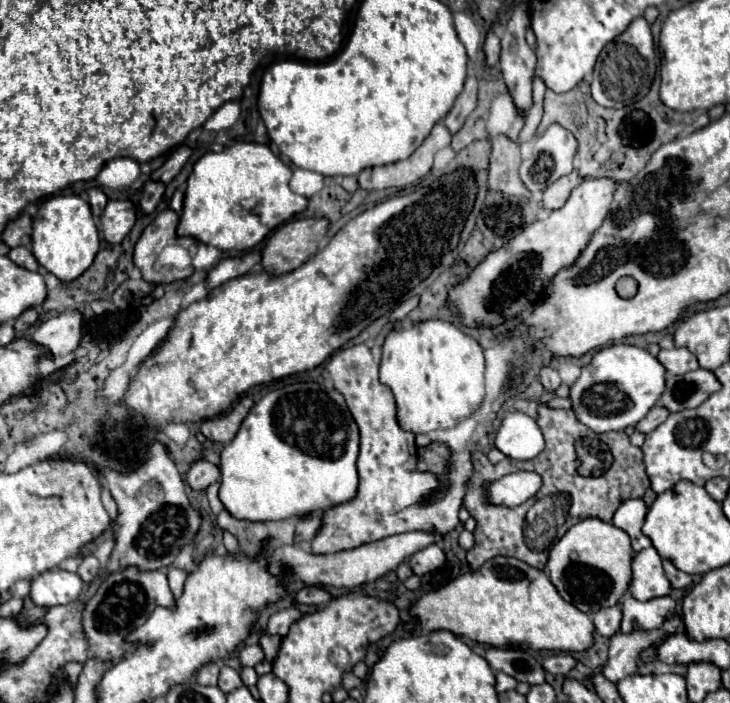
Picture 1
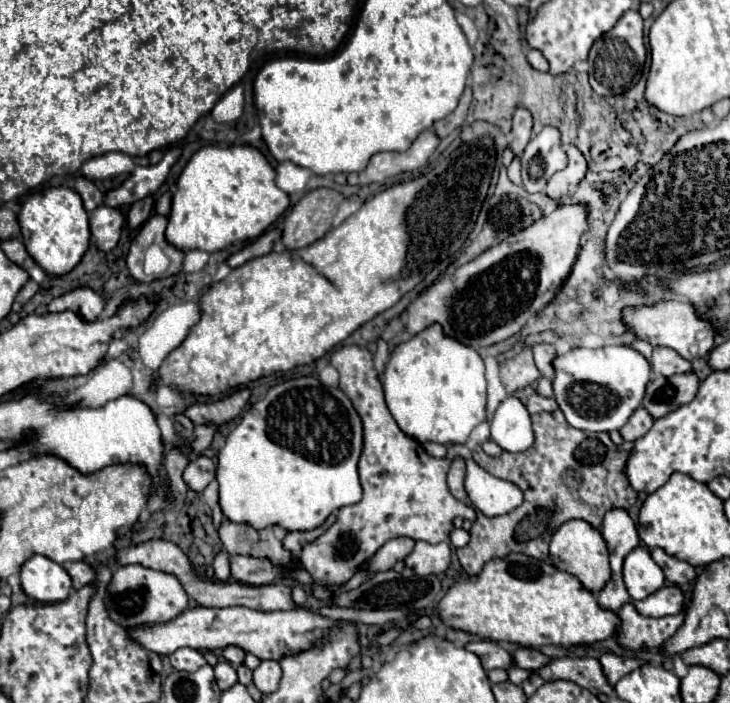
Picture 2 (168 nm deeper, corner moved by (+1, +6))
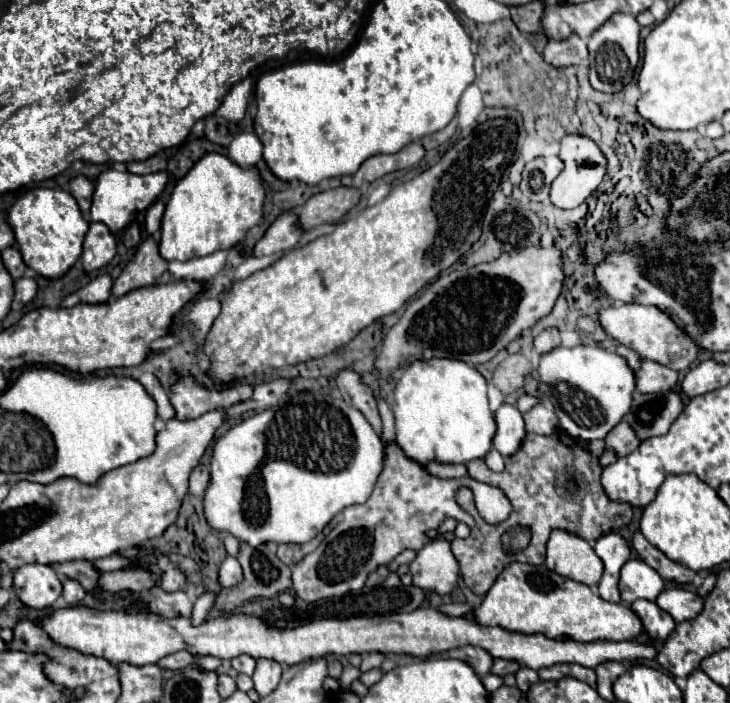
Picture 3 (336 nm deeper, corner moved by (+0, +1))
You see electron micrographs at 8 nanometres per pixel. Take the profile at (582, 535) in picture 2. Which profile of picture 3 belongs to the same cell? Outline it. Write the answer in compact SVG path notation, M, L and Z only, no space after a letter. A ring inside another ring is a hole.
M562 529L552 531L548 539L546 567L562 577L570 577L590 587L600 581L604 571L604 565L590 543Z

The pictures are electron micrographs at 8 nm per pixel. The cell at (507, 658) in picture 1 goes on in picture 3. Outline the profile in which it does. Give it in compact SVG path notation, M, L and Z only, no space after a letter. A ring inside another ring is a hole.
M458 647L458 649L448 651L448 657L468 663L476 671L476 675L486 675L492 667L492 661L494 661L488 651L478 649L478 647Z

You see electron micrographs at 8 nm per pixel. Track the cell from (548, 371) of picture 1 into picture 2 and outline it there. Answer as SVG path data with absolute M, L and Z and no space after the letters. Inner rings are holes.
M539 344L533 348L533 356L535 356L535 364L539 368L539 372L545 376L545 378L553 378L555 376L555 368L551 366L551 362L555 360L557 352L551 344Z

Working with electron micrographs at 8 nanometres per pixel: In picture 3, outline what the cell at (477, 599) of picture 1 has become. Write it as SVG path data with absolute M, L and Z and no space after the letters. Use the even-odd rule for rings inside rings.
M510 563L492 589L486 593L482 605L472 613L482 625L498 625L518 633L542 633L550 639L574 641L628 641L642 633L640 617L624 603L608 603L592 589L574 579L566 579L544 565Z

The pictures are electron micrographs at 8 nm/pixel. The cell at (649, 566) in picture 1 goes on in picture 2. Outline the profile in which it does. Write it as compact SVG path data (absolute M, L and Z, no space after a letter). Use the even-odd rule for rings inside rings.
M637 546L627 554L623 562L623 578L633 600L643 600L665 584L663 570L655 564L645 546Z

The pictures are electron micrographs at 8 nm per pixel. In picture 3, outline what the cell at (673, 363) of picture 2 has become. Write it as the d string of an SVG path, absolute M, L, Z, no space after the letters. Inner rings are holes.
M642 361L636 375L636 393L664 393L670 391L676 381L678 373L670 367L658 365L654 361Z

